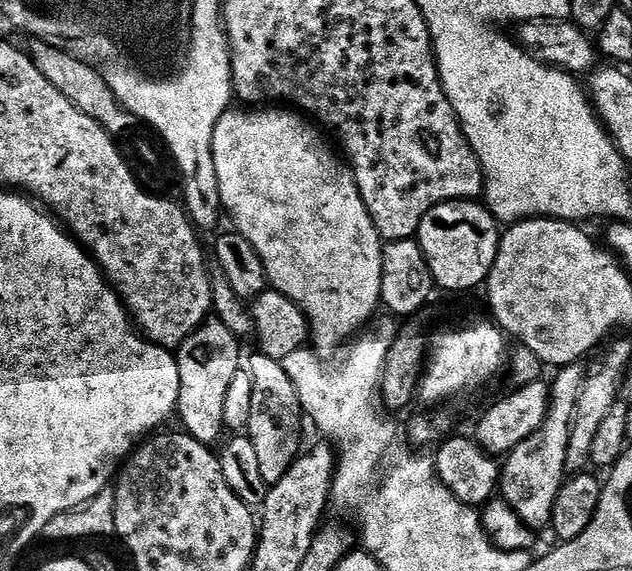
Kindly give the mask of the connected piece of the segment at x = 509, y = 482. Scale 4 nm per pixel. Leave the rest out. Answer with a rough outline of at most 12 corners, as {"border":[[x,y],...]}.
{"border":[[569,434],[521,440],[502,459],[502,501],[551,525]]}

